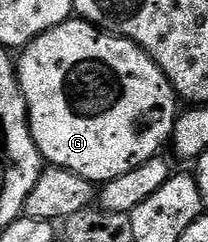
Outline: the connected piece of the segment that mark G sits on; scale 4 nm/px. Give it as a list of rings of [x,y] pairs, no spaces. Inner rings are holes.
[[[71,19],[65,21],[63,25],[52,27],[44,35],[40,35],[35,41],[28,43],[26,48],[17,54],[16,68],[18,82],[26,100],[26,115],[30,119],[30,134],[36,147],[42,152],[43,162],[72,171],[89,181],[105,183],[120,175],[128,175],[128,171],[136,171],[136,167],[148,163],[148,159],[159,156],[165,150],[162,148],[165,145],[167,148],[168,142],[173,138],[174,122],[180,112],[179,98],[175,97],[170,80],[163,75],[157,63],[139,45],[128,39],[116,37],[112,33],[103,33],[95,25],[89,25],[87,21]]]

